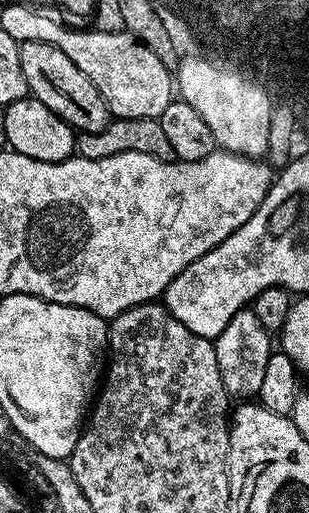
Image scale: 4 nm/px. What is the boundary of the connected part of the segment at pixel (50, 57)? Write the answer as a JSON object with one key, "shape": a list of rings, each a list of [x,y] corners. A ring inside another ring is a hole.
{"shape":[[[28,40],[20,43],[19,50],[30,95],[49,106],[49,110],[53,110],[53,114],[70,124],[76,133],[96,132],[109,126],[113,117],[105,98],[101,98],[101,90],[97,90],[97,86],[93,86],[93,82],[89,82],[89,78],[85,78],[81,70],[77,70],[77,65],[74,64],[73,58],[69,58],[69,54],[57,50],[57,46],[49,42]]]}

